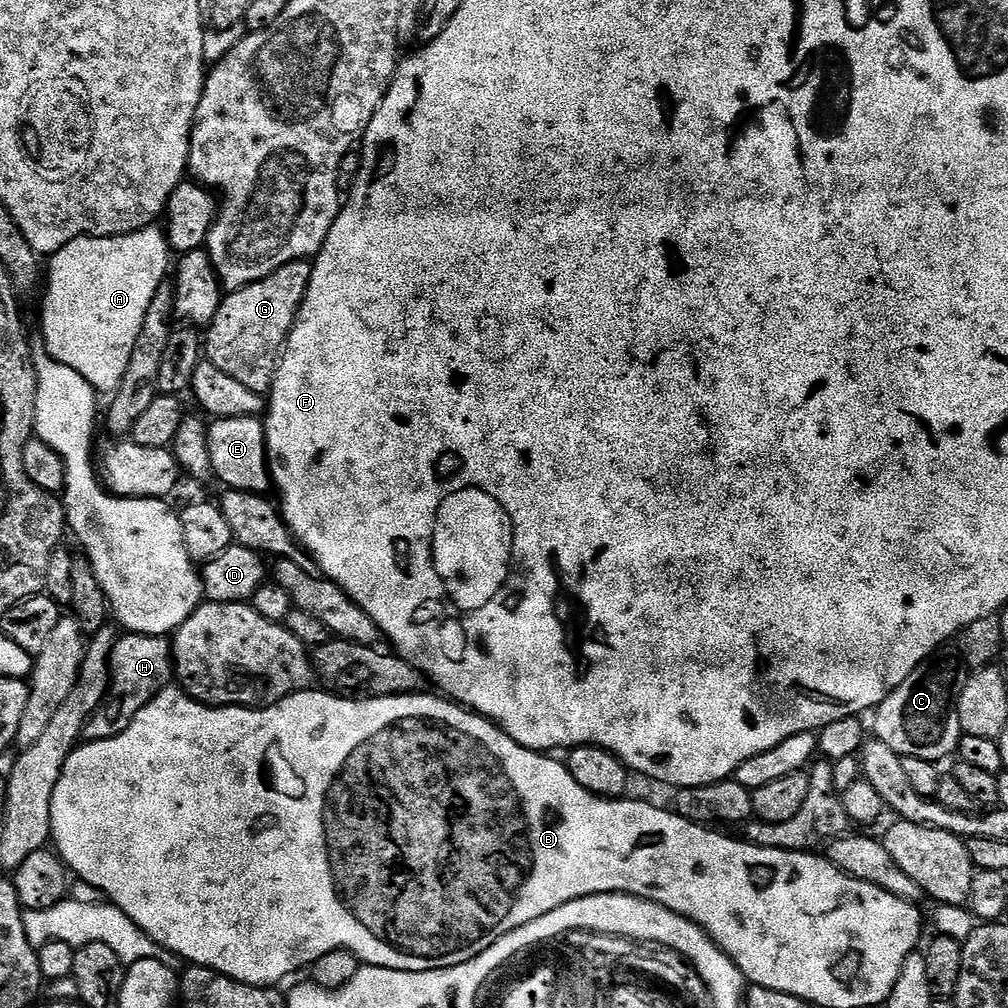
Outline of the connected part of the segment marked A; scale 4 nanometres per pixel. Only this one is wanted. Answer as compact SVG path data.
M160 226L128 232L124 236L79 236L74 242L62 246L62 250L54 253L46 264L44 313L40 316L40 328L48 355L76 370L97 393L116 392L122 374L126 374L138 330L142 330L142 318L146 318L146 310L150 310L158 286L169 275L168 256L168 237Z

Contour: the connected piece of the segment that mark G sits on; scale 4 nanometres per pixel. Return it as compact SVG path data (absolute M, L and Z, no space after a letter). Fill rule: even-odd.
M295 260L258 282L229 291L221 299L218 314L214 314L203 337L207 360L230 374L230 378L242 382L246 390L271 393L276 367L296 324L311 273L312 264L308 260Z

